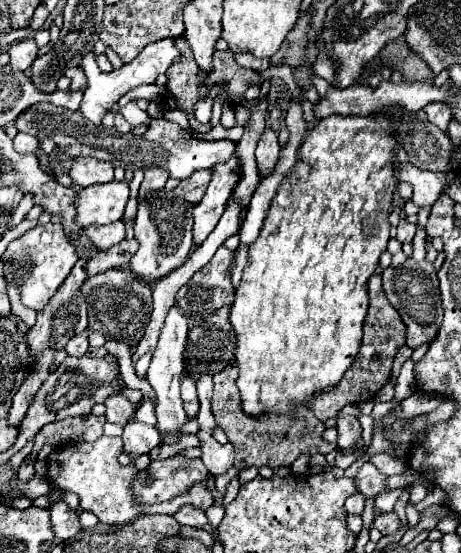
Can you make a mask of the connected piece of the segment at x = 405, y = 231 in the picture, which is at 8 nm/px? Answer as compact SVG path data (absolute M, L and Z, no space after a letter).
M402 218L396 230L398 230L396 238L398 238L402 244L404 244L404 242L412 242L412 238L414 238L414 234L416 234L416 224L410 224L406 218Z

